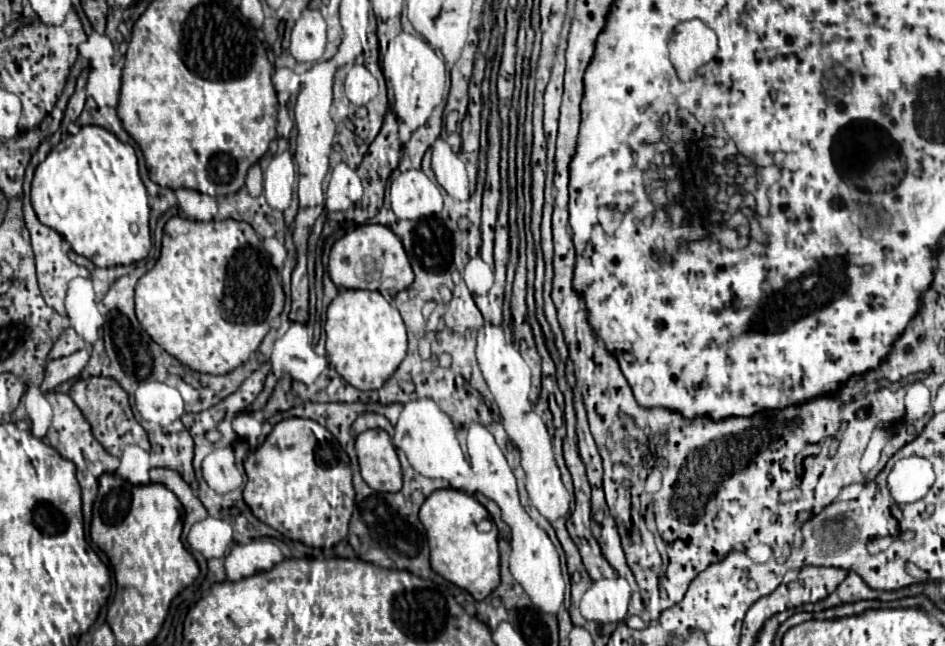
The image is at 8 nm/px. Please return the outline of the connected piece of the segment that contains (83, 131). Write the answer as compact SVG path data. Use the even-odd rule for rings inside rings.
M82 126L78 134L66 134L66 138L50 150L46 160L38 164L32 180L32 206L42 224L64 236L76 254L92 260L100 268L144 260L152 248L148 192L138 174L136 152L130 144L120 142L110 130L100 126Z

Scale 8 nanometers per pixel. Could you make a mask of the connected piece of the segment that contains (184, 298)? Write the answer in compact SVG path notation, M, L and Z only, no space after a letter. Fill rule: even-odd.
M174 216L166 222L164 226L164 236L162 236L162 252L158 262L154 264L154 268L150 272L146 272L138 284L136 284L136 316L138 322L142 324L142 328L150 334L150 338L160 344L170 356L174 356L176 360L180 360L182 364L190 366L196 372L204 372L204 374L228 374L234 368L242 366L260 346L260 342L264 340L264 336L270 332L270 320L278 318L280 312L284 308L284 292L282 292L282 284L280 284L280 276L278 270L272 266L268 252L264 250L262 242L258 240L256 232L252 230L250 224L246 222L238 222L238 220L210 220L210 222L196 222L196 220L186 220L180 216Z

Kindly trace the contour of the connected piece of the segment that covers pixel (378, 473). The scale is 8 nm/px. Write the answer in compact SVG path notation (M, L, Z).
M366 430L356 438L356 454L364 482L374 490L396 492L402 486L402 468L396 448L384 430Z

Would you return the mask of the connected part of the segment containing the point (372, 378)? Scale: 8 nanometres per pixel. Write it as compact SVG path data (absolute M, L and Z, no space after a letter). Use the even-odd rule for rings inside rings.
M340 290L328 306L326 352L336 372L358 390L378 390L406 356L406 328L400 312L370 290Z

